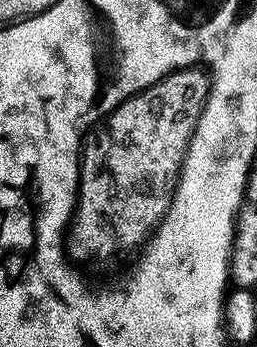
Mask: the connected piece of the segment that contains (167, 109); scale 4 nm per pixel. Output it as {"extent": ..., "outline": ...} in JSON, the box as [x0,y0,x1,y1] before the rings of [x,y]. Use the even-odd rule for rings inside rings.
{"extent":[65,66,211,262],"outline":[[[199,66],[190,68],[179,68],[176,72],[170,72],[168,76],[162,76],[155,84],[150,84],[147,88],[142,88],[139,92],[132,92],[127,99],[112,108],[106,113],[102,121],[103,128],[96,127],[94,130],[86,133],[85,139],[81,144],[81,159],[79,162],[79,195],[75,206],[75,215],[71,218],[69,231],[65,236],[65,248],[73,258],[81,258],[84,254],[89,254],[97,262],[111,260],[114,256],[119,256],[122,252],[131,252],[134,248],[139,248],[143,243],[152,239],[153,233],[162,222],[163,217],[172,211],[173,201],[176,199],[175,187],[179,184],[179,171],[183,168],[183,163],[188,163],[189,152],[187,156],[187,147],[191,144],[191,139],[195,136],[195,127],[199,124],[199,115],[203,112],[203,107],[208,107],[209,97],[211,95],[211,77],[206,71],[203,72]]]}

